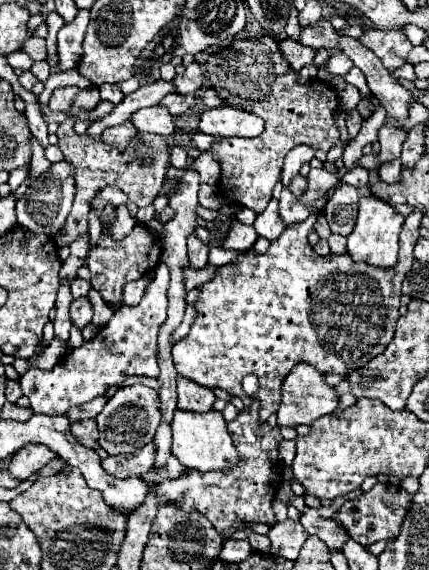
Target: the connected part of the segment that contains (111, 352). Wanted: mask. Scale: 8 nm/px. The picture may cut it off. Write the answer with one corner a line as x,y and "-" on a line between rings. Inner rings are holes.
159,263
155,277
143,297
135,307
117,309
111,321
97,333
93,341
83,343
79,349
71,349
65,359
61,359
51,371
29,369
19,385
23,395
29,399
31,409
41,415
61,415
75,405
83,405
99,395
105,395
111,387
123,383
131,375
159,377
157,365
157,331
167,319
169,287
169,269
165,263

